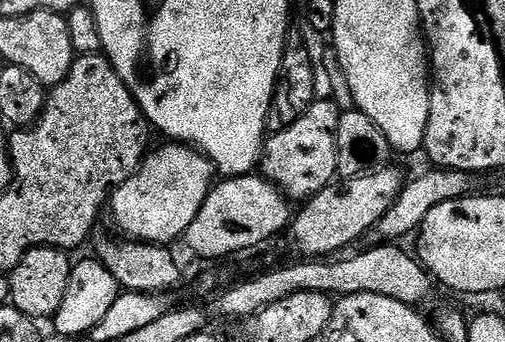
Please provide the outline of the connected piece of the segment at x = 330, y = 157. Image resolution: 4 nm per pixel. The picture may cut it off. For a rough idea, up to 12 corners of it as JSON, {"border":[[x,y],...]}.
{"border":[[316,100],[261,153],[262,175],[292,201],[336,179],[341,108]]}

